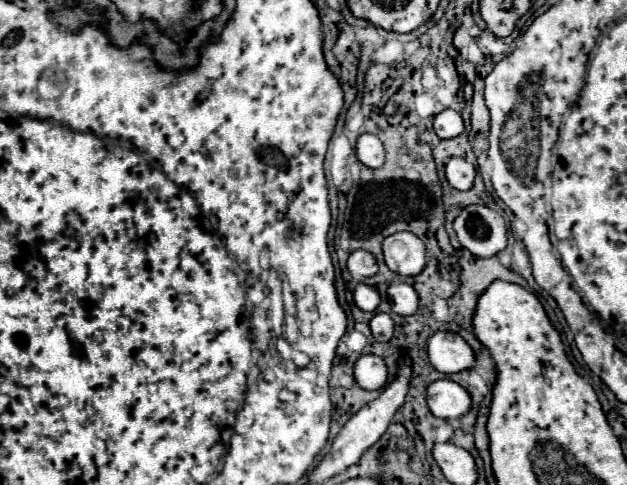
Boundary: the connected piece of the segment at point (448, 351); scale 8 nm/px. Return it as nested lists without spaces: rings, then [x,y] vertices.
[[[436,331],[430,337],[428,359],[440,373],[458,373],[476,363],[468,343],[452,331]]]

